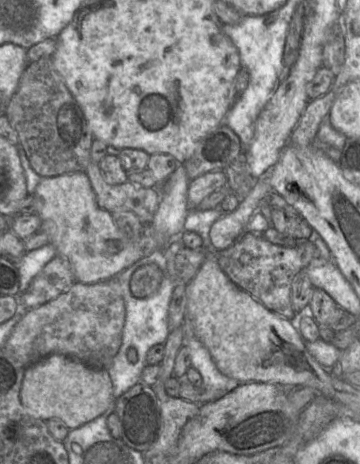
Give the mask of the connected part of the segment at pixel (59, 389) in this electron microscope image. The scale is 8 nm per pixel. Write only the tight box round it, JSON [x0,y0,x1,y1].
[20,354,113,429]

